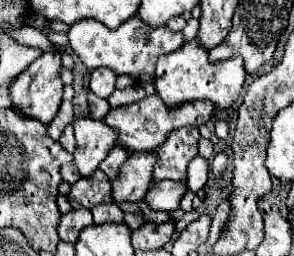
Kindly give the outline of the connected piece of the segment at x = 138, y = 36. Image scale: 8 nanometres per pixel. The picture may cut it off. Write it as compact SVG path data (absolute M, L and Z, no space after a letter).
M130 17L118 29L108 29L96 19L80 19L70 27L68 39L70 39L70 47L74 49L74 53L80 57L80 61L90 71L98 67L110 67L118 75L124 75L124 73L132 75L134 81L140 81L140 79L152 81L158 57L180 49L180 45L184 43L182 33L172 33L166 27L150 29L138 17Z

